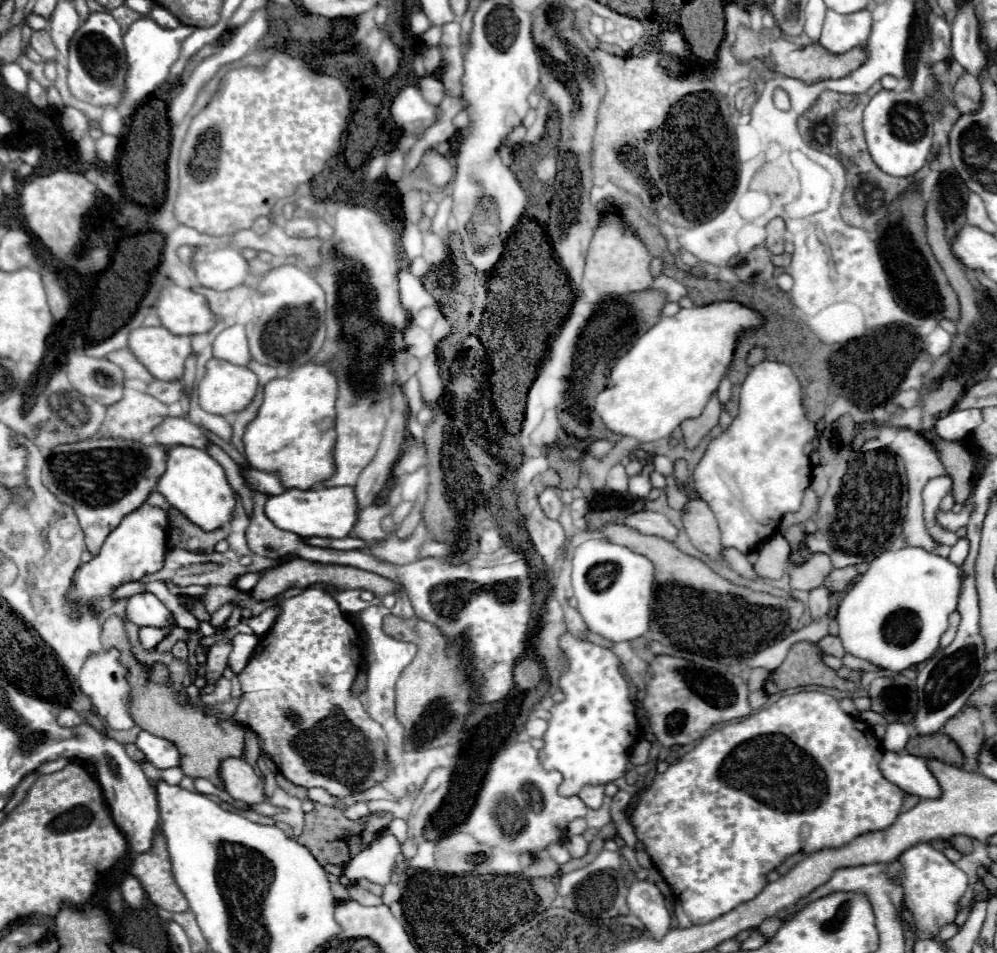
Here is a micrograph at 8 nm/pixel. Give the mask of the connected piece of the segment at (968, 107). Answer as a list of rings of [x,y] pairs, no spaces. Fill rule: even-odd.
[[[963,72],[961,78],[955,84],[955,106],[961,114],[975,112],[981,106],[981,88],[975,76],[969,76],[969,72]]]

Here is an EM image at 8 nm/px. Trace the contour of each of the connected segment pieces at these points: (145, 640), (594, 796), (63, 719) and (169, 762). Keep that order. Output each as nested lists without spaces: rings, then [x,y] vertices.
[[[173,620],[163,628],[153,628],[153,626],[141,628],[141,644],[143,644],[143,648],[155,648],[165,638],[165,634],[171,630],[171,624],[173,624]]]
[[[585,786],[585,788],[579,792],[579,798],[585,802],[587,808],[597,810],[597,808],[601,808],[603,798],[605,798],[603,786]]]
[[[63,708],[61,714],[57,716],[57,722],[59,722],[61,726],[77,726],[77,724],[83,722],[83,718],[81,718],[73,708]]]
[[[141,730],[135,746],[145,754],[145,760],[151,762],[155,768],[173,768],[179,766],[179,752],[175,744],[171,744],[165,738],[159,738],[147,730]]]

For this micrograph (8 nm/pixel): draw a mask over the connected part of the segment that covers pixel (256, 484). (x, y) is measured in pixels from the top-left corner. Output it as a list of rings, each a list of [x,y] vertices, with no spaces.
[[[239,466],[241,476],[245,478],[245,482],[249,484],[249,488],[253,492],[263,492],[263,494],[281,494],[287,488],[281,484],[281,478],[277,472],[263,472],[251,466]]]

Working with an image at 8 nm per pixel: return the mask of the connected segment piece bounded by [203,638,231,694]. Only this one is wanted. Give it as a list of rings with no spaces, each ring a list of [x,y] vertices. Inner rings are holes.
[[[221,638],[217,640],[209,652],[207,652],[207,680],[209,684],[203,688],[203,694],[211,692],[211,684],[223,674],[223,670],[227,668],[227,658],[231,652],[231,638]]]

